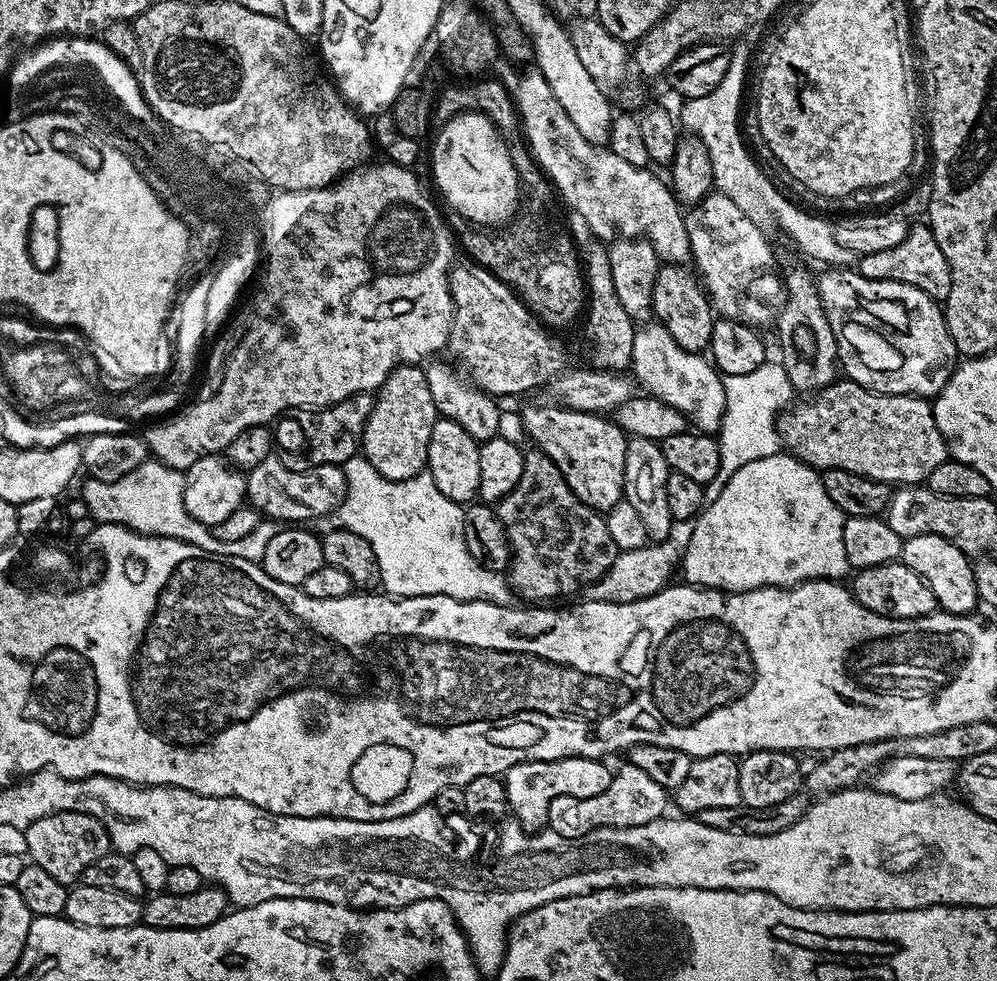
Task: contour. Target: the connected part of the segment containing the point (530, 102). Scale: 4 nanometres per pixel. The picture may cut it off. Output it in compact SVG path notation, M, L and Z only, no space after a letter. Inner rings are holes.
M531 70L520 81L514 84L516 110L520 113L522 135L528 141L528 148L533 158L540 163L540 169L548 177L553 189L572 207L575 215L586 218L593 237L604 242L612 242L620 238L643 238L652 244L661 261L669 264L684 264L689 259L688 228L684 224L685 213L676 199L673 190L664 184L648 168L630 166L630 162L618 158L607 146L589 144L582 134L578 134L578 126L570 120L570 114L562 110L562 102L550 90L550 82L539 70Z

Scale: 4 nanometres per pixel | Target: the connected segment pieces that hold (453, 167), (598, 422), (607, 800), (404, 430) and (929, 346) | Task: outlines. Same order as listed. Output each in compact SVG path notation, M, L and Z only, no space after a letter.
M460 112L457 116L447 117L441 124L444 125L432 144L432 176L436 179L437 190L452 207L451 211L455 215L465 216L469 225L506 225L517 215L522 204L522 177L516 173L508 143L504 141L494 122L490 122L490 118L480 112Z
M549 402L541 408L523 409L524 428L531 443L562 470L570 490L586 506L608 513L624 499L624 467L629 437L612 418L595 412L575 412Z
M624 762L612 773L610 786L602 790L602 794L594 794L594 798L554 798L550 802L547 827L554 834L562 834L562 838L573 840L582 838L599 828L629 828L630 826L646 826L646 822L654 822L665 815L669 804L669 789L662 787L646 770L638 770L631 762Z
M401 364L388 375L375 393L370 418L366 418L364 436L360 440L362 454L382 474L382 478L405 480L425 471L428 463L430 434L438 413L434 406L434 394L426 382L424 368L414 364Z
M835 266L821 272L820 297L830 330L834 330L843 375L884 396L935 398L958 363L941 305L922 290L902 282L871 280L858 270Z

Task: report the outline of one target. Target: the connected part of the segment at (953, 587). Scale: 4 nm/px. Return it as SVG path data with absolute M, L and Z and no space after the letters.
M918 534L904 541L900 560L930 586L937 605L943 611L955 616L966 616L977 611L980 595L976 589L976 569L973 561L962 550L958 550L954 542L946 542L946 538L938 534Z

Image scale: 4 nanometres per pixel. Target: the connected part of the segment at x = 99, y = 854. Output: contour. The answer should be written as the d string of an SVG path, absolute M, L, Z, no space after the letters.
M51 812L46 818L38 818L29 828L24 829L26 834L27 859L31 863L42 866L58 882L69 886L75 885L81 879L93 862L98 862L112 848L106 826L90 814L81 812Z

